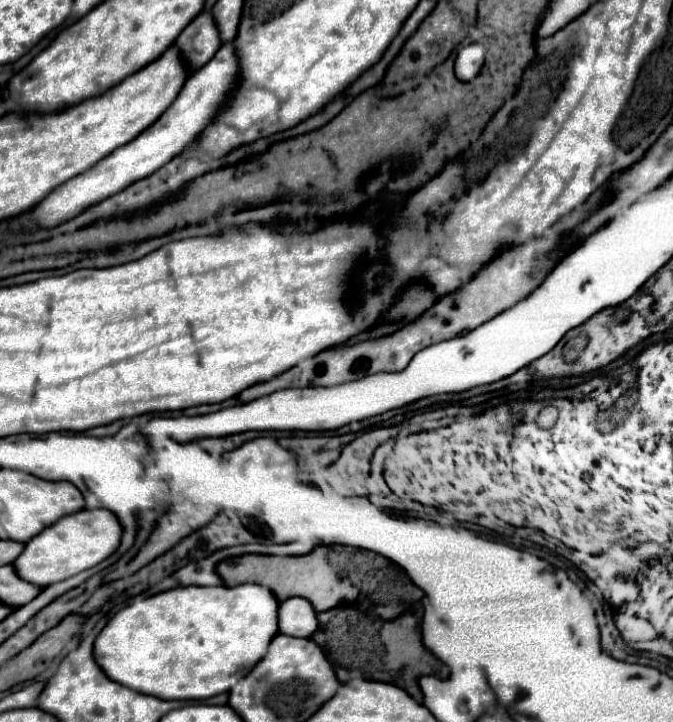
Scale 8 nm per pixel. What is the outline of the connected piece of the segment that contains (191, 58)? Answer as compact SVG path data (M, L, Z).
M201 12L177 36L175 46L179 48L179 56L181 56L183 64L187 66L189 74L197 72L197 68L207 64L221 46L215 22L211 18L211 12Z

